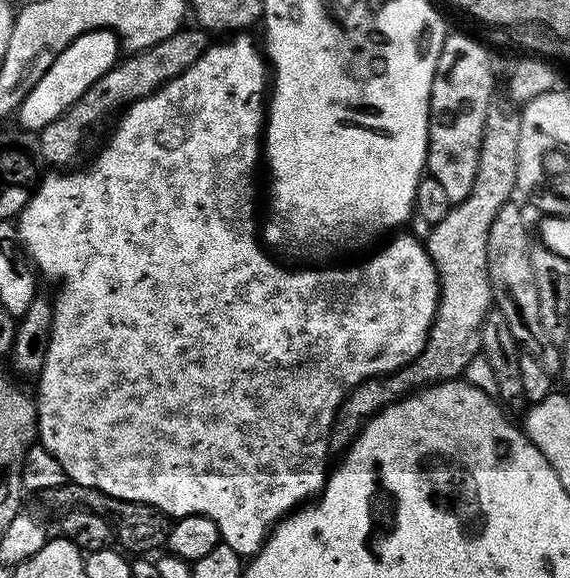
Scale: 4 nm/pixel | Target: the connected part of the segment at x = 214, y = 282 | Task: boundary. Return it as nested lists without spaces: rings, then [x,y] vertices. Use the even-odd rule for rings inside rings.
[[[238,34],[238,35],[235,35],[235,36],[234,36],[234,37],[233,37],[233,38],[230,38],[230,39],[234,39],[234,38],[235,38],[235,40],[230,40],[230,41],[228,41],[228,42],[227,42],[227,44],[216,44],[216,42],[214,42],[214,43],[211,43],[211,44],[210,44],[210,45],[209,45],[209,48],[208,48],[208,49],[207,49],[207,51],[206,51],[206,52],[205,52],[205,53],[203,53],[203,55],[202,55],[202,56],[201,56],[201,57],[200,57],[200,58],[198,58],[198,59],[197,59],[197,60],[196,60],[196,62],[193,62],[193,63],[192,63],[192,64],[191,64],[191,65],[190,65],[190,66],[188,66],[188,68],[187,68],[187,69],[186,69],[186,70],[184,70],[184,71],[183,71],[183,72],[182,72],[182,73],[180,73],[180,74],[179,74],[179,75],[178,75],[178,76],[176,76],[176,77],[173,77],[173,78],[171,78],[171,80],[170,80],[170,81],[168,81],[168,82],[167,82],[167,83],[166,83],[166,84],[165,84],[165,85],[163,85],[163,86],[162,86],[162,87],[161,87],[161,88],[158,88],[158,89],[156,89],[156,91],[155,91],[155,92],[154,92],[154,93],[150,93],[150,94],[148,94],[148,95],[147,95],[147,96],[146,96],[146,97],[140,97],[140,99],[139,99],[139,100],[136,100],[136,101],[134,101],[134,102],[133,102],[133,103],[131,103],[131,104],[130,104],[130,105],[129,105],[129,107],[127,107],[127,108],[126,108],[126,109],[125,109],[125,111],[123,111],[123,112],[122,112],[122,113],[121,113],[121,115],[123,115],[123,116],[122,116],[122,121],[120,121],[120,122],[119,122],[119,124],[118,124],[118,125],[116,125],[116,126],[115,126],[115,128],[114,128],[114,133],[112,133],[112,134],[111,134],[111,136],[110,136],[110,137],[108,137],[108,138],[107,138],[107,140],[106,140],[106,145],[104,145],[104,146],[103,146],[103,148],[102,148],[102,149],[100,149],[100,150],[99,150],[99,152],[98,152],[98,157],[96,157],[96,158],[95,158],[95,160],[94,160],[94,161],[92,161],[92,162],[91,162],[91,164],[90,164],[90,169],[88,169],[88,170],[87,170],[87,172],[70,172],[70,173],[68,173],[68,174],[67,174],[67,176],[61,176],[61,174],[63,174],[63,173],[62,173],[62,172],[61,172],[61,171],[58,171],[58,170],[54,170],[54,171],[52,171],[52,172],[54,172],[54,173],[52,173],[52,174],[51,174],[51,176],[46,176],[46,175],[43,175],[43,176],[42,176],[42,177],[41,177],[41,180],[40,180],[40,183],[39,183],[39,184],[38,184],[38,185],[37,185],[37,187],[35,187],[35,190],[34,190],[34,195],[33,195],[33,196],[31,196],[31,197],[30,197],[30,200],[29,200],[29,201],[28,201],[28,203],[26,203],[26,205],[25,205],[25,206],[24,206],[24,210],[23,210],[23,211],[22,211],[22,212],[21,212],[21,213],[20,213],[20,215],[19,215],[19,216],[18,216],[18,217],[17,217],[17,218],[16,218],[16,227],[17,227],[17,230],[18,230],[18,236],[19,236],[19,237],[20,237],[20,239],[22,239],[22,247],[23,247],[23,248],[25,248],[25,250],[26,250],[26,255],[27,255],[27,256],[29,256],[29,257],[30,257],[30,259],[31,259],[31,261],[32,261],[32,263],[33,263],[33,265],[34,265],[34,267],[35,267],[35,269],[37,269],[37,271],[38,271],[38,272],[39,272],[39,273],[41,273],[41,275],[42,275],[42,272],[43,272],[43,274],[44,274],[44,275],[46,275],[46,276],[47,276],[47,278],[48,278],[48,279],[50,279],[50,280],[59,280],[59,282],[60,282],[60,283],[62,283],[62,289],[60,289],[60,290],[59,290],[59,292],[58,292],[58,293],[56,293],[56,294],[55,294],[55,293],[53,293],[53,296],[52,296],[52,303],[53,303],[53,305],[54,305],[54,321],[53,321],[53,322],[52,322],[52,334],[51,334],[51,335],[50,335],[50,341],[49,341],[49,342],[48,342],[48,358],[47,358],[47,359],[46,359],[46,361],[45,361],[45,362],[44,362],[44,366],[43,366],[43,367],[42,367],[42,371],[41,371],[41,373],[40,373],[40,375],[39,375],[39,376],[38,376],[38,377],[37,377],[37,380],[36,380],[36,383],[38,383],[38,392],[37,392],[37,391],[36,391],[36,403],[37,403],[37,406],[38,406],[38,435],[37,435],[37,439],[38,439],[38,440],[39,440],[39,441],[40,441],[40,443],[42,443],[42,444],[43,444],[43,445],[44,445],[44,447],[46,447],[46,449],[47,449],[47,450],[48,450],[48,451],[49,451],[49,452],[50,452],[50,453],[51,453],[51,454],[53,454],[53,456],[55,456],[55,457],[56,457],[56,458],[60,458],[60,466],[64,466],[64,470],[65,470],[65,471],[66,471],[66,475],[67,475],[67,477],[69,477],[69,479],[70,479],[70,480],[71,480],[71,481],[73,481],[73,483],[76,483],[76,484],[79,484],[79,485],[80,485],[80,486],[84,486],[84,487],[85,487],[85,488],[95,488],[95,489],[96,489],[96,490],[100,490],[100,491],[101,491],[101,492],[103,492],[103,493],[104,493],[104,494],[108,494],[108,495],[109,495],[109,496],[111,496],[111,497],[112,497],[112,499],[113,499],[113,500],[131,500],[131,501],[132,501],[132,502],[144,502],[144,503],[145,503],[145,504],[147,504],[147,505],[148,505],[148,506],[156,506],[156,507],[157,507],[157,508],[159,508],[159,510],[160,510],[160,511],[162,511],[162,513],[164,513],[164,514],[165,514],[165,515],[166,515],[166,516],[168,516],[168,517],[171,517],[171,518],[177,518],[177,517],[180,517],[180,516],[187,516],[187,515],[188,515],[188,514],[204,514],[204,518],[212,518],[212,522],[216,522],[216,530],[217,530],[217,531],[218,531],[218,534],[219,534],[219,537],[220,537],[220,540],[221,540],[221,543],[224,543],[224,544],[227,544],[227,545],[228,545],[228,546],[232,546],[232,550],[236,550],[236,554],[240,554],[240,555],[241,555],[241,556],[242,556],[242,557],[244,557],[244,558],[249,558],[249,557],[251,557],[251,556],[254,556],[254,555],[255,555],[255,554],[256,554],[256,553],[257,553],[257,552],[259,552],[259,551],[260,551],[260,550],[261,550],[261,548],[262,548],[262,543],[263,543],[263,542],[264,542],[264,541],[265,541],[265,540],[266,540],[266,538],[267,538],[267,536],[269,536],[269,535],[270,535],[270,529],[271,529],[271,528],[273,528],[273,527],[274,527],[274,525],[275,525],[275,524],[277,524],[277,523],[278,523],[278,521],[279,521],[279,520],[281,520],[281,519],[282,519],[282,517],[284,517],[284,516],[288,516],[288,515],[290,515],[290,513],[291,513],[291,512],[293,512],[293,511],[294,511],[294,509],[295,509],[295,508],[297,508],[297,507],[299,507],[299,506],[301,506],[301,505],[303,505],[303,504],[305,504],[305,503],[307,503],[307,501],[309,501],[309,500],[310,500],[310,499],[311,499],[311,498],[314,498],[314,497],[317,497],[317,495],[318,495],[318,493],[319,493],[319,492],[321,492],[321,491],[322,491],[322,488],[323,488],[323,487],[324,487],[324,485],[325,485],[325,484],[326,484],[326,478],[327,478],[327,475],[328,475],[328,463],[327,463],[327,464],[326,464],[326,456],[327,456],[327,457],[329,457],[329,456],[330,456],[330,455],[331,455],[331,450],[330,450],[330,427],[331,427],[331,426],[332,426],[332,422],[333,422],[333,421],[334,421],[334,415],[335,415],[335,414],[336,414],[336,410],[337,410],[337,409],[338,409],[338,407],[340,407],[340,406],[341,406],[341,405],[342,405],[342,402],[343,402],[343,400],[345,400],[345,399],[346,399],[346,395],[348,395],[348,394],[349,394],[349,392],[351,392],[351,391],[352,391],[352,390],[353,390],[353,388],[354,388],[354,387],[356,387],[356,385],[358,385],[358,383],[360,383],[360,381],[361,381],[361,380],[369,380],[369,379],[371,379],[371,378],[378,378],[378,377],[381,377],[381,376],[382,376],[382,375],[383,375],[383,374],[389,374],[389,373],[392,373],[392,372],[395,372],[395,371],[397,371],[397,370],[398,370],[398,369],[401,369],[401,368],[404,368],[404,367],[406,367],[406,365],[407,365],[407,364],[410,364],[410,363],[412,363],[412,362],[413,362],[413,360],[414,360],[414,359],[415,359],[415,358],[417,358],[417,356],[418,356],[418,355],[420,355],[420,354],[421,354],[421,353],[422,353],[422,351],[423,351],[423,350],[424,350],[424,348],[425,348],[425,344],[426,344],[426,340],[427,340],[427,339],[428,339],[428,338],[429,338],[429,332],[430,332],[430,328],[431,328],[431,327],[432,327],[432,326],[433,326],[433,324],[434,324],[434,317],[435,317],[435,316],[436,316],[436,314],[437,314],[437,310],[438,310],[438,301],[439,301],[439,282],[438,282],[438,276],[437,276],[437,270],[436,270],[436,269],[435,269],[435,268],[434,268],[434,262],[433,262],[433,261],[432,261],[432,259],[431,259],[431,253],[430,253],[430,252],[428,252],[428,251],[427,251],[427,249],[426,249],[426,248],[425,248],[425,247],[422,247],[422,246],[420,246],[420,248],[410,248],[410,236],[409,236],[409,234],[408,234],[408,233],[406,233],[406,232],[402,232],[402,231],[399,231],[399,232],[398,232],[398,233],[397,233],[397,235],[398,235],[398,234],[399,234],[399,236],[398,236],[398,237],[396,237],[396,238],[395,238],[395,240],[394,240],[394,241],[392,241],[392,242],[391,242],[391,244],[390,244],[390,245],[388,245],[388,246],[387,246],[387,248],[386,248],[386,249],[384,249],[384,250],[383,250],[383,252],[378,252],[378,253],[376,253],[376,254],[375,254],[375,256],[374,256],[374,257],[372,257],[372,258],[371,258],[371,260],[366,260],[366,261],[364,261],[364,262],[363,262],[363,264],[358,264],[358,265],[356,265],[356,266],[355,266],[355,268],[322,268],[322,269],[318,269],[318,268],[285,268],[285,266],[284,266],[284,265],[282,265],[282,264],[277,264],[277,262],[276,262],[276,261],[274,261],[274,260],[273,260],[273,258],[272,258],[272,257],[270,257],[270,256],[269,256],[269,254],[270,254],[270,255],[271,255],[271,253],[270,253],[270,252],[269,252],[269,251],[267,251],[267,249],[266,249],[266,248],[265,248],[265,247],[263,247],[263,245],[262,245],[262,244],[261,244],[261,243],[260,243],[260,240],[259,240],[259,237],[258,237],[258,236],[257,236],[257,235],[256,235],[256,224],[255,224],[255,228],[254,228],[254,180],[253,180],[253,176],[254,176],[254,171],[256,171],[256,170],[257,170],[257,168],[258,168],[258,160],[259,160],[259,164],[260,164],[260,141],[261,141],[261,140],[262,140],[262,139],[263,139],[263,136],[264,136],[264,121],[265,121],[265,119],[266,119],[266,113],[267,113],[267,109],[266,109],[266,108],[265,108],[265,107],[264,107],[264,97],[265,97],[265,96],[266,96],[266,95],[267,95],[267,92],[268,92],[268,60],[267,60],[267,57],[266,57],[266,56],[265,56],[265,55],[263,55],[263,53],[262,53],[262,52],[261,52],[261,51],[259,51],[259,49],[258,49],[258,52],[259,52],[259,53],[258,53],[258,52],[257,52],[257,50],[256,50],[256,49],[254,49],[254,48],[253,48],[253,46],[252,46],[252,45],[250,45],[250,40],[249,40],[249,38],[248,38],[248,37],[246,37],[246,34]]]

